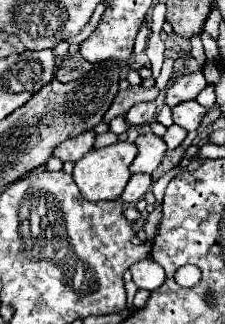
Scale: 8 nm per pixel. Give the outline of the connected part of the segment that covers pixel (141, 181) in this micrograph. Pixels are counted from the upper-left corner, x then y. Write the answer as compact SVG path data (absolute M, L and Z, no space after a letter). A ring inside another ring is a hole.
M132 175L132 179L128 181L120 199L124 203L136 203L138 199L144 197L144 193L150 189L150 185L152 185L152 181L148 181L148 175Z

